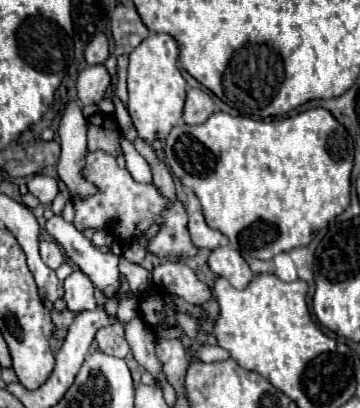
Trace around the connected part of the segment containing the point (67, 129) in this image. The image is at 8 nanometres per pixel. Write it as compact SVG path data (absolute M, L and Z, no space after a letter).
M70 102L60 120L60 144L62 156L58 162L58 176L68 186L70 194L92 194L92 186L80 178L86 154L86 118L82 116L78 104Z

